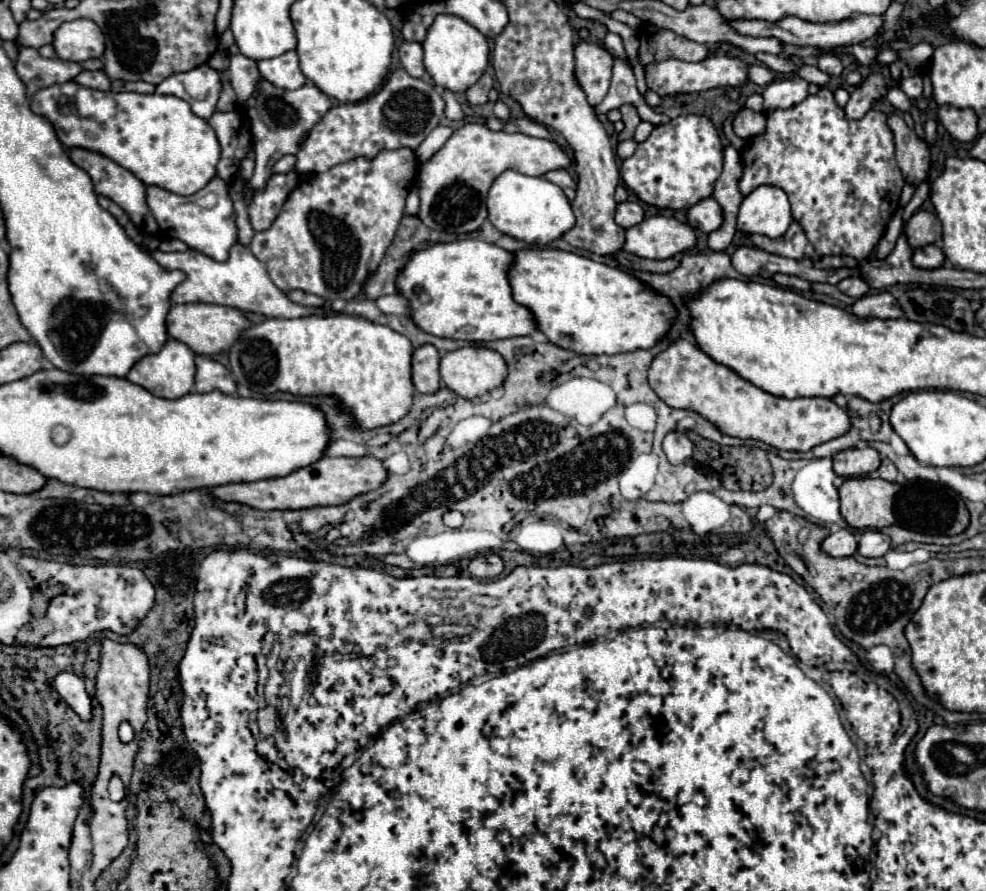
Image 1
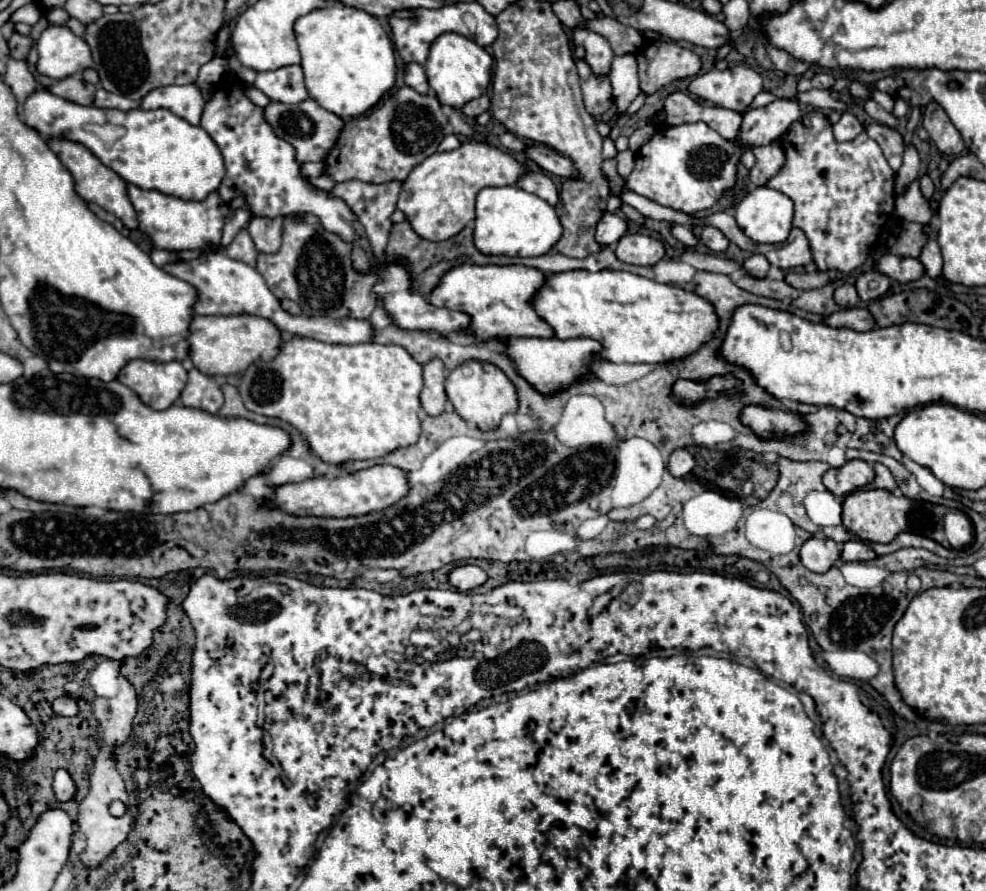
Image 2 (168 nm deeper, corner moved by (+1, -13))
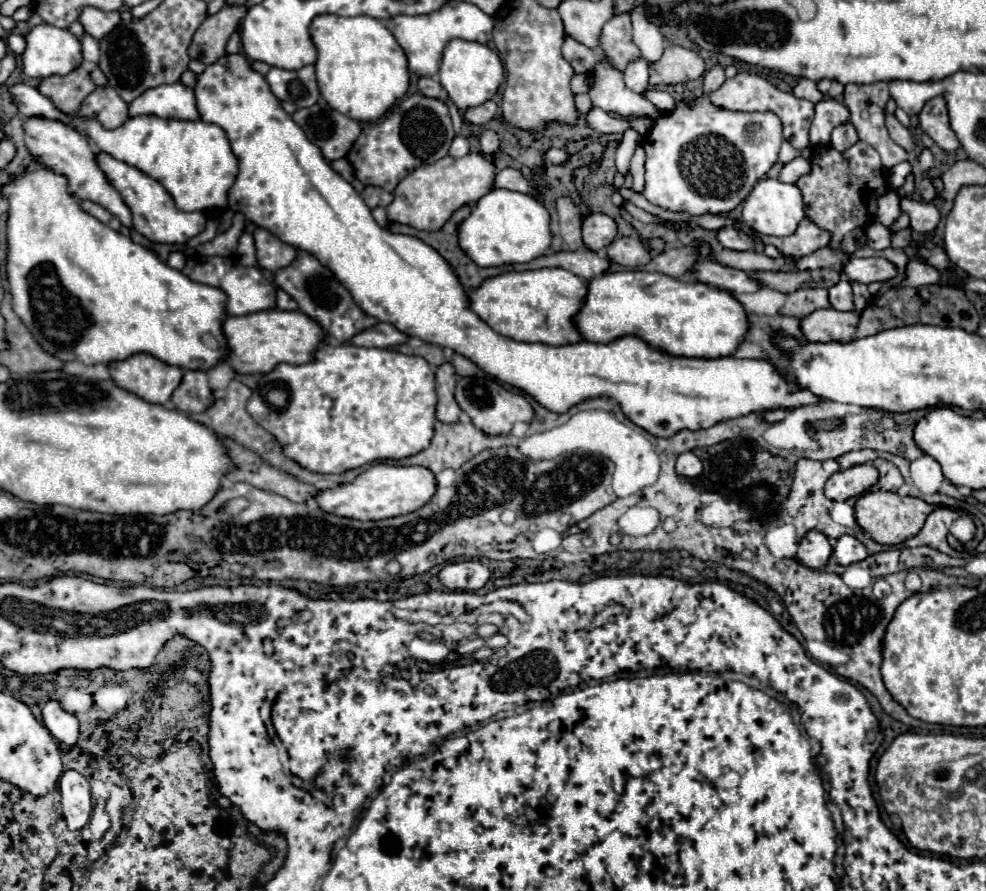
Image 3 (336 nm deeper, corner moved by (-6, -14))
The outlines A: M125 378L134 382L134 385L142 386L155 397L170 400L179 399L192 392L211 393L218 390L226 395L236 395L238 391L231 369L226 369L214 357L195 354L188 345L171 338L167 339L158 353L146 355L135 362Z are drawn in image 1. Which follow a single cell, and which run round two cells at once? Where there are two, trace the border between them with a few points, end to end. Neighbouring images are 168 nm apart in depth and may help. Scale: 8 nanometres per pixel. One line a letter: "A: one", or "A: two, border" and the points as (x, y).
A: two, border (197, 355), (194, 358), (193, 388), (195, 391)

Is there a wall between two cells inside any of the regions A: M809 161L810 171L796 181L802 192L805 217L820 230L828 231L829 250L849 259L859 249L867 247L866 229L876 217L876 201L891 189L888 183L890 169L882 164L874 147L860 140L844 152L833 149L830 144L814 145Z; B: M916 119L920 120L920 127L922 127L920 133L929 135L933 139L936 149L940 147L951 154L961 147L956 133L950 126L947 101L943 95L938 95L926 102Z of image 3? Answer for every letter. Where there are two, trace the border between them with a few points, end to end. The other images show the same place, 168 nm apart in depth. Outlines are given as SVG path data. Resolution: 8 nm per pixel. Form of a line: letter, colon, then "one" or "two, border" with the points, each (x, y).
A: one
B: one

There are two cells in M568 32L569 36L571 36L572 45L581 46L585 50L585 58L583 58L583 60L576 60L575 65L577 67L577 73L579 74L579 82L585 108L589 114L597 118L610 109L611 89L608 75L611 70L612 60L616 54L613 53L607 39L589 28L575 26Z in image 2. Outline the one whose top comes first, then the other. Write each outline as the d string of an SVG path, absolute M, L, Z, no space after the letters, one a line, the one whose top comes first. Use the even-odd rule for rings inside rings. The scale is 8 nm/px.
M575 26L568 32L572 45L584 48L585 58L583 61L588 64L593 74L598 77L608 76L616 54L613 53L607 39L589 28L581 26Z
M582 59L576 60L583 103L589 114L597 118L610 109L611 89L608 76L598 77Z

